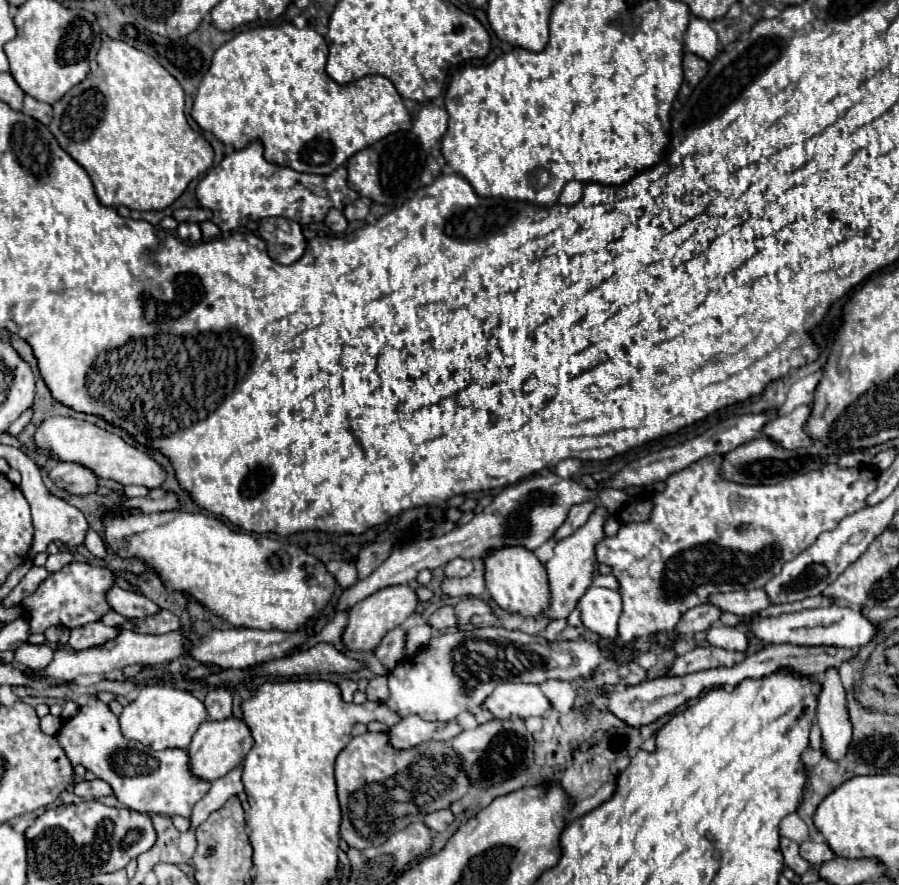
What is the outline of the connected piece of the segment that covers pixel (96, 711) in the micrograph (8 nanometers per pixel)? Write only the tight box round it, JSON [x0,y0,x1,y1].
[55,696,211,818]

